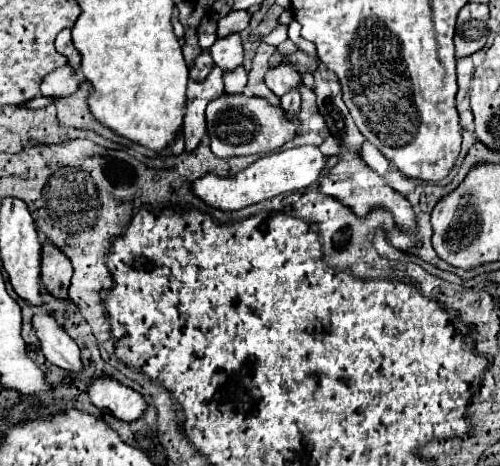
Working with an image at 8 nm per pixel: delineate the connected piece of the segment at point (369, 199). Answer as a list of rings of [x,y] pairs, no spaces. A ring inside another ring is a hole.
[[[320,64],[320,68],[314,74],[314,84],[316,84],[316,102],[318,102],[318,110],[326,120],[326,126],[330,130],[330,134],[334,136],[340,152],[338,158],[340,162],[336,166],[332,166],[328,170],[328,174],[320,180],[318,190],[324,196],[332,196],[338,198],[344,206],[350,206],[350,210],[354,210],[354,214],[358,214],[358,218],[366,218],[370,214],[370,210],[374,208],[386,208],[388,212],[392,212],[394,216],[394,224],[402,230],[414,230],[416,228],[416,216],[412,210],[412,204],[398,194],[394,188],[390,188],[376,172],[372,172],[362,156],[360,156],[360,148],[364,144],[366,138],[362,138],[360,130],[356,128],[354,120],[350,118],[350,112],[346,108],[346,104],[342,102],[342,92],[340,92],[340,82],[336,78],[336,74],[332,70],[328,70],[324,64]]]

